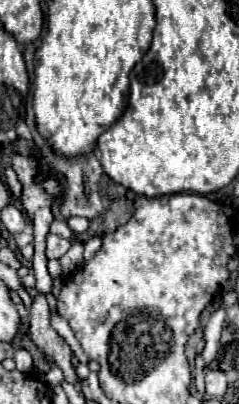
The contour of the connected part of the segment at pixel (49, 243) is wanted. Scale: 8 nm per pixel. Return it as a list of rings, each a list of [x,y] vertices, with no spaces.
[[[50,233],[48,239],[46,239],[46,257],[48,259],[60,259],[70,249],[70,245],[72,245],[70,241],[66,241],[66,239]]]

